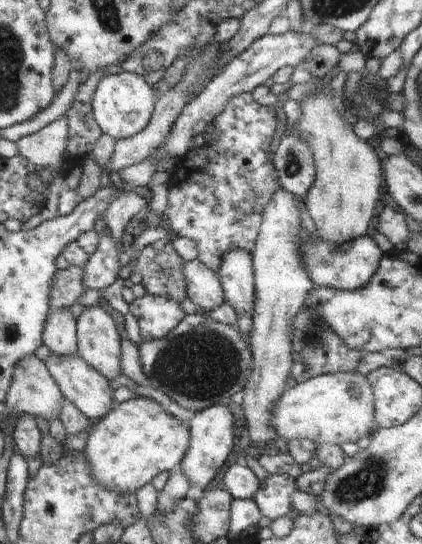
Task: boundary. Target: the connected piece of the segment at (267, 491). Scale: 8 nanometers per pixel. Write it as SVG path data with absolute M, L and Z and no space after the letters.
M269 474L263 487L252 499L261 510L261 514L269 517L271 522L280 517L293 522L297 516L301 516L291 503L291 495L299 490L296 481L285 474Z

